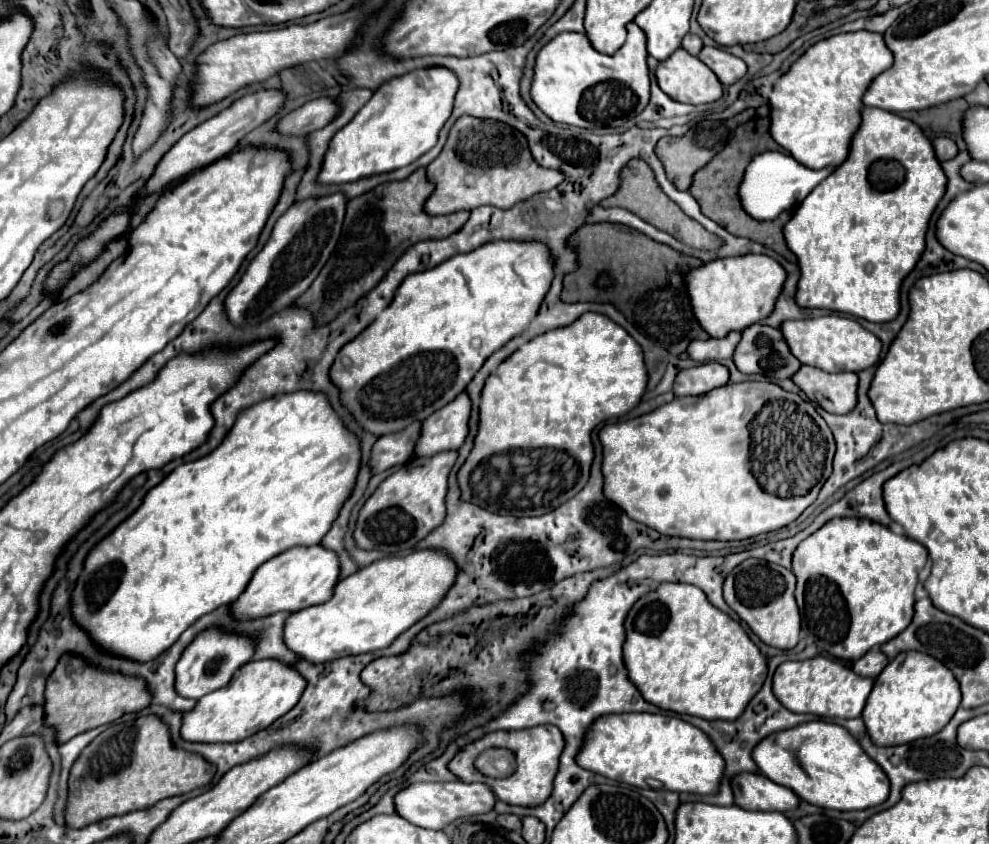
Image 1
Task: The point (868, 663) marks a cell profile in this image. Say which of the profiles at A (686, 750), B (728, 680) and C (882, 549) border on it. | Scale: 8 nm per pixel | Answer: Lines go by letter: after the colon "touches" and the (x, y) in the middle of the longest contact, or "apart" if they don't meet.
A: apart
B: apart
C: touches (864, 654)

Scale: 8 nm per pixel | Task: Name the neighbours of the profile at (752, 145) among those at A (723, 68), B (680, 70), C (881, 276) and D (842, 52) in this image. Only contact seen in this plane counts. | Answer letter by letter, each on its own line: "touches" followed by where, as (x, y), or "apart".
A: apart
B: apart
C: touches (784, 234)
D: touches (773, 137)

